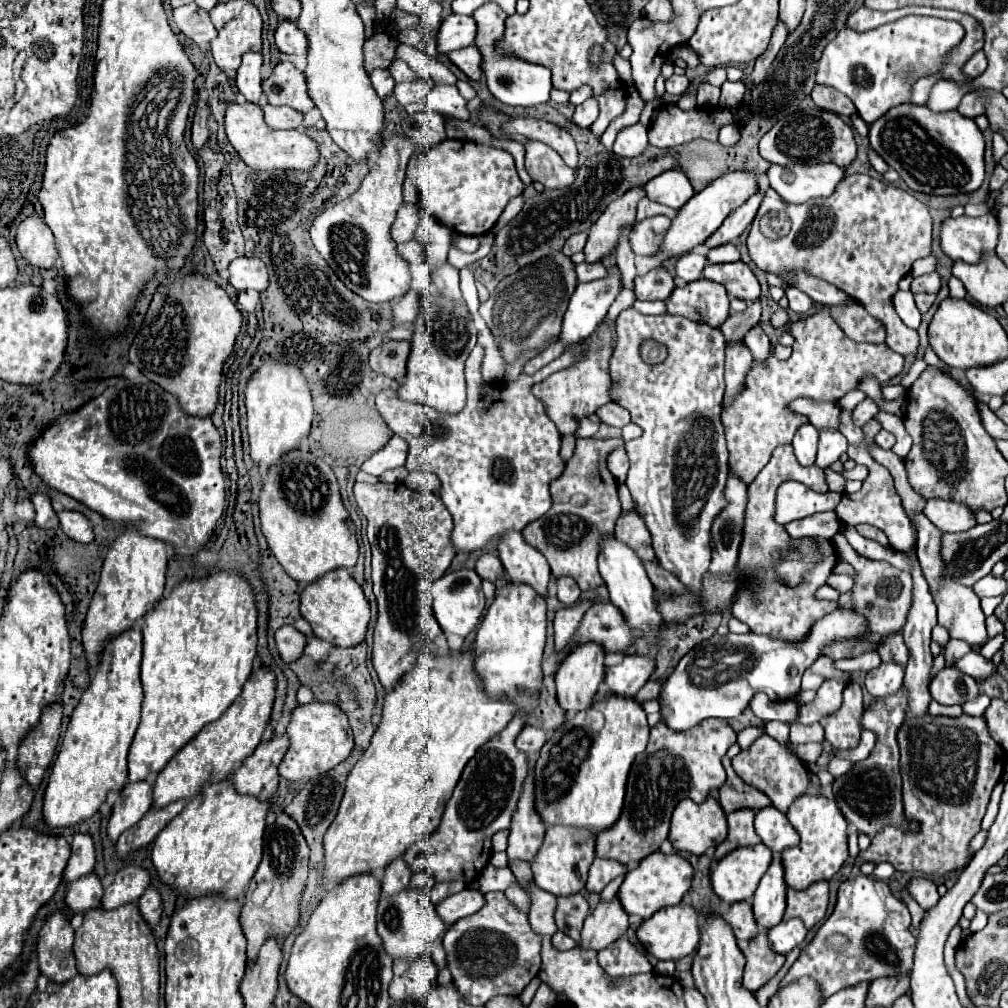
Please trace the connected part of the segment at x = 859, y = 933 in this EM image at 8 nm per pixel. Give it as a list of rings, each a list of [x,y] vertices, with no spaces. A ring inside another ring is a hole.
[[[856,874],[840,884],[834,912],[818,928],[814,940],[802,948],[800,958],[782,980],[782,986],[800,976],[812,976],[820,982],[822,994],[828,998],[838,990],[862,980],[910,974],[914,948],[916,936],[910,932],[910,912],[906,904],[898,900],[882,880]],[[834,932],[844,932],[850,938],[850,944],[840,954],[826,948],[826,938]]]

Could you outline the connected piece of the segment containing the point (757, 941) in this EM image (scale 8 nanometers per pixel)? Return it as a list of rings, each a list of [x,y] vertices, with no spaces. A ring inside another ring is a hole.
[[[766,930],[750,940],[748,948],[744,950],[746,956],[746,970],[744,970],[744,988],[756,992],[762,988],[784,964],[784,956],[770,950],[766,940]]]

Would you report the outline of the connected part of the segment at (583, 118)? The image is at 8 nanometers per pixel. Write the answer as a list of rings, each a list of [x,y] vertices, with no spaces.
[[[588,98],[584,104],[576,106],[572,122],[578,124],[578,126],[582,126],[582,128],[590,128],[596,118],[598,118],[598,104],[596,104],[596,100]]]

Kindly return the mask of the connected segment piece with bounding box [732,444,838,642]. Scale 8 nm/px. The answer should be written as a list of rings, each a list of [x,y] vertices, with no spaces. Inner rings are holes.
[[[784,444],[784,446],[780,446],[772,452],[770,462],[762,468],[762,472],[750,484],[750,492],[748,492],[744,540],[742,540],[742,546],[740,546],[738,566],[744,574],[750,576],[750,580],[744,586],[744,590],[740,590],[736,602],[732,604],[732,614],[734,614],[734,618],[748,624],[750,630],[756,632],[756,634],[762,632],[762,634],[768,634],[768,636],[774,636],[774,638],[780,638],[780,640],[800,642],[808,636],[812,624],[818,618],[822,618],[828,612],[838,608],[836,602],[826,602],[826,600],[816,600],[814,598],[814,592],[826,582],[826,578],[832,572],[832,566],[836,564],[836,552],[834,552],[834,546],[830,544],[830,540],[820,538],[820,550],[824,554],[824,560],[812,572],[808,572],[804,584],[800,584],[798,588],[788,588],[788,586],[784,586],[776,580],[776,572],[772,570],[772,562],[778,560],[778,554],[784,552],[788,548],[788,542],[790,542],[790,536],[784,530],[784,526],[774,522],[776,488],[786,480],[806,482],[806,486],[816,490],[816,492],[826,492],[828,490],[826,480],[824,480],[824,472],[820,468],[816,468],[816,464],[802,466],[796,460],[790,444]]]

